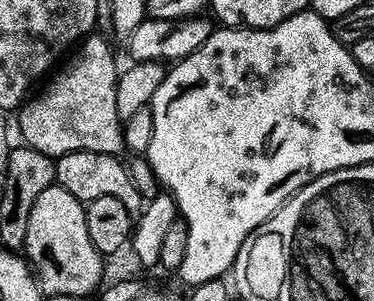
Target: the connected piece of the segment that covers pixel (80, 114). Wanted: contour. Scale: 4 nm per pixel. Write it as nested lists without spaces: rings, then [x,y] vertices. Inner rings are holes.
[[[93,33],[80,47],[81,55],[75,56],[69,67],[61,72],[58,70],[48,80],[49,88],[38,99],[30,98],[20,108],[21,116],[17,123],[25,138],[22,139],[24,146],[33,147],[50,157],[66,155],[69,151],[98,151],[120,156],[121,150],[127,147],[127,141],[125,145],[125,135],[121,132],[123,120],[117,115],[116,105],[111,101],[111,85],[116,84],[118,75],[114,52],[109,52],[110,40]]]

